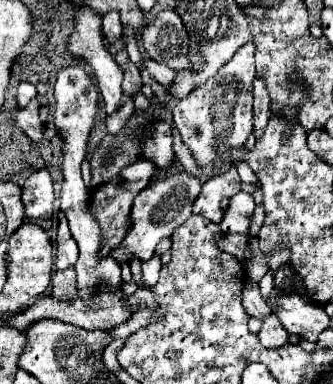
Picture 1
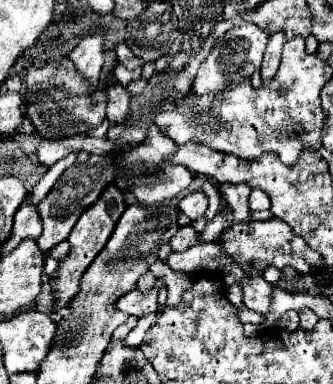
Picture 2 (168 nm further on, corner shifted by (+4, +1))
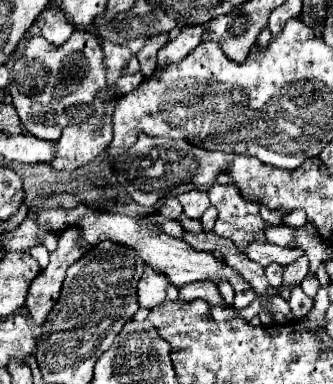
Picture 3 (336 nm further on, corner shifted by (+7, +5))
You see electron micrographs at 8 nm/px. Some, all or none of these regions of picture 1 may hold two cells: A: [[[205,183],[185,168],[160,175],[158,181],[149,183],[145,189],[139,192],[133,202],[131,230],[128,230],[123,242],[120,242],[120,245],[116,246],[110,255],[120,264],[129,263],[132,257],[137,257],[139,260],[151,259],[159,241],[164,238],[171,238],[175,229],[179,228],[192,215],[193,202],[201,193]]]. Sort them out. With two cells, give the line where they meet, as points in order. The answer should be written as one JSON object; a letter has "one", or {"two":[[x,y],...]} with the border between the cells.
{"A":"one"}

